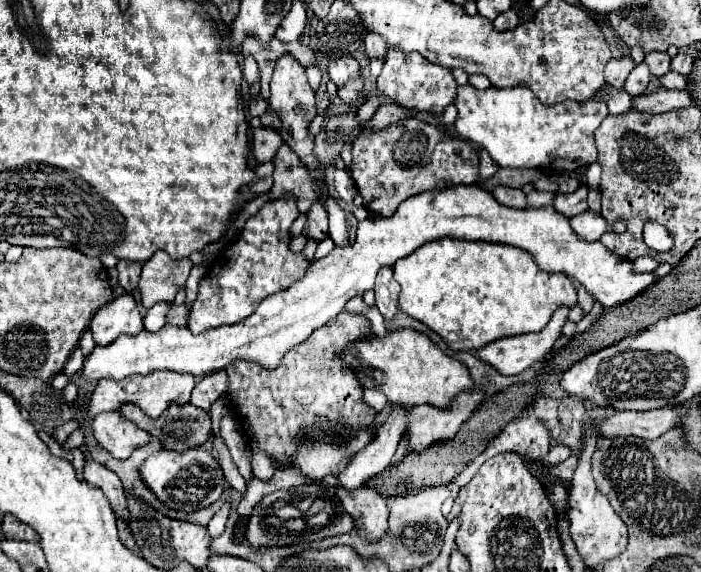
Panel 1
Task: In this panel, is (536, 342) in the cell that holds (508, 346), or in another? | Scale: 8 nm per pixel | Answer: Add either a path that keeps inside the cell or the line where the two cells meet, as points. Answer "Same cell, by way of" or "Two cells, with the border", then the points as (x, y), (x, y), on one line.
Same cell, by way of (522, 339)

